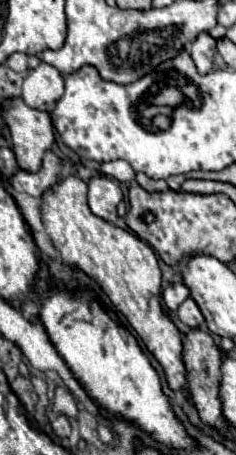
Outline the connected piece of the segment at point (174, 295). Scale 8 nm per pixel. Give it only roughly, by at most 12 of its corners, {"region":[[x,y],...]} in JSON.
{"region":[[182,282],[170,284],[162,298],[174,312],[190,290]]}

